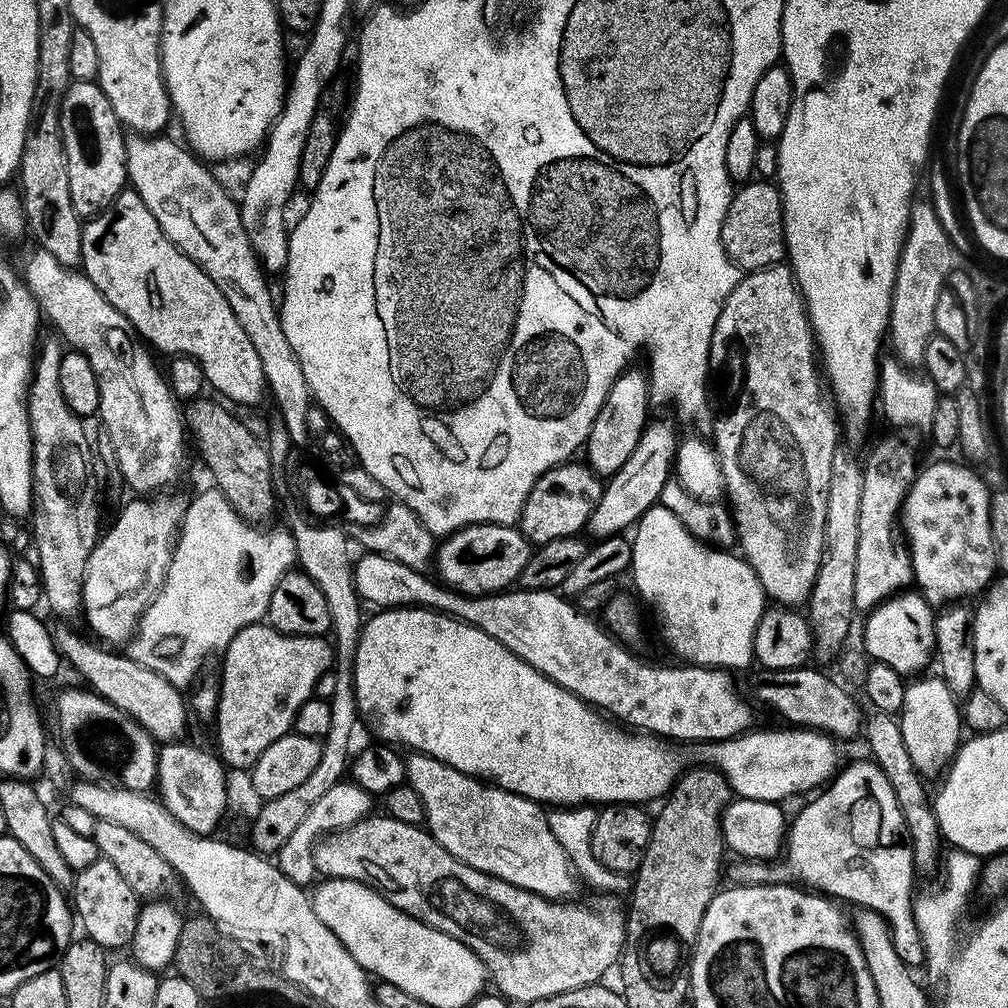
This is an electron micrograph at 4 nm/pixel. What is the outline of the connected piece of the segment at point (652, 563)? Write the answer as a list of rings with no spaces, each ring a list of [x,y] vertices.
[[[663,506],[646,510],[646,514],[635,525],[632,542],[632,563],[630,577],[636,583],[636,592],[652,607],[664,640],[681,656],[681,661],[692,666],[737,670],[753,663],[752,639],[766,607],[764,588],[756,572],[747,560],[739,555],[731,556],[728,550],[721,550],[704,543],[680,519]]]

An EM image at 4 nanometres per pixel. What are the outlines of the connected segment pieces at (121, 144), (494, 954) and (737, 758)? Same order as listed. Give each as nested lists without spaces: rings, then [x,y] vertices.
[[[73,80],[68,85],[66,98],[62,98],[60,125],[66,146],[66,174],[70,174],[70,202],[81,218],[97,216],[128,184],[125,129],[96,80]]]
[[[369,814],[363,820],[354,822],[349,828],[338,828],[320,837],[316,842],[314,850],[314,866],[317,873],[321,877],[331,878],[334,880],[353,880],[354,882],[364,882],[373,888],[378,894],[382,894],[382,898],[386,898],[386,902],[390,902],[400,912],[410,914],[414,919],[420,920],[424,924],[430,925],[432,928],[442,930],[446,934],[450,934],[454,938],[458,938],[458,942],[462,942],[466,946],[470,946],[470,950],[474,950],[474,954],[478,954],[478,958],[484,963],[485,973],[496,983],[495,991],[503,996],[509,1002],[524,1004],[530,1006],[535,1000],[545,1000],[551,996],[557,996],[563,992],[570,990],[578,990],[585,988],[588,984],[601,983],[605,978],[604,975],[608,971],[613,971],[614,965],[619,961],[620,953],[624,946],[624,938],[626,935],[626,920],[623,915],[620,916],[612,908],[604,908],[601,912],[595,912],[592,908],[583,908],[580,904],[572,904],[576,902],[561,902],[558,900],[547,900],[544,896],[539,896],[533,892],[527,892],[525,888],[514,886],[510,882],[506,882],[497,876],[486,874],[482,870],[474,870],[474,866],[466,866],[466,862],[462,862],[458,858],[454,858],[454,854],[450,854],[435,838],[431,832],[425,830],[418,824],[407,824],[406,822],[398,822],[392,816],[387,814]]]
[[[784,727],[764,728],[761,732],[744,730],[728,740],[705,743],[700,752],[704,759],[701,761],[707,762],[725,776],[733,793],[742,800],[784,802],[787,796],[796,796],[799,792],[811,793],[827,785],[841,763],[840,752],[836,749],[837,741],[813,728]]]

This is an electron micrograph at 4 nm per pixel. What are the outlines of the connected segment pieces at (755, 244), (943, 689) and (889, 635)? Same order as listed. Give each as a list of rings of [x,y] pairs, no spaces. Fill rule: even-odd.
[[[756,178],[733,191],[722,222],[722,246],[728,257],[745,273],[769,268],[785,259],[784,203],[780,201],[780,189],[775,183]]]
[[[924,674],[919,678],[913,679],[905,687],[902,710],[898,713],[898,723],[902,730],[902,742],[906,742],[906,750],[910,754],[910,762],[914,762],[917,772],[925,778],[931,778],[931,776],[936,775],[936,777],[939,777],[947,769],[948,765],[952,763],[952,758],[956,755],[956,750],[962,743],[962,735],[960,736],[960,732],[962,733],[962,721],[958,697],[948,689],[946,682],[941,680],[939,675],[928,675]]]
[[[905,590],[867,613],[862,647],[875,663],[890,666],[890,670],[898,670],[898,674],[905,678],[915,677],[927,669],[924,668],[927,664],[929,667],[933,663],[936,617],[933,605],[928,604],[919,591]]]

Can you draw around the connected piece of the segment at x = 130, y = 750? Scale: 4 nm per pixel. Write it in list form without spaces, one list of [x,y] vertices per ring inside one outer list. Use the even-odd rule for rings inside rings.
[[[81,687],[66,689],[56,700],[56,712],[60,715],[60,721],[56,724],[60,731],[58,744],[66,754],[73,773],[86,780],[111,782],[135,792],[148,792],[156,782],[157,741],[130,714],[112,705],[96,691]]]

